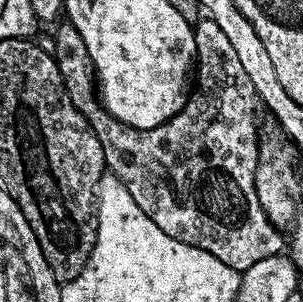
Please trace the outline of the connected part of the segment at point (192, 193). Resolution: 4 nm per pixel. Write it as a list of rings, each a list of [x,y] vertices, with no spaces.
[[[209,18],[199,19],[193,25],[193,29],[194,41],[198,47],[196,53],[196,83],[193,85],[183,108],[168,122],[164,122],[155,128],[127,128],[126,125],[114,119],[106,111],[101,99],[96,95],[94,66],[91,64],[90,55],[84,46],[84,38],[80,38],[80,30],[76,30],[76,26],[72,26],[69,22],[62,22],[53,29],[55,32],[52,55],[58,67],[62,84],[66,88],[68,98],[74,103],[74,108],[86,117],[87,125],[96,134],[96,138],[100,138],[100,146],[104,150],[104,158],[106,159],[109,175],[115,176],[128,190],[128,194],[132,194],[132,202],[138,207],[138,211],[143,212],[145,216],[150,218],[164,234],[168,234],[174,240],[180,241],[181,244],[187,244],[193,248],[198,248],[201,252],[207,252],[212,258],[224,262],[224,266],[232,266],[232,270],[236,270],[241,274],[248,270],[248,266],[256,266],[256,262],[264,262],[264,258],[279,255],[284,248],[283,233],[275,228],[274,223],[267,218],[260,206],[260,198],[256,198],[256,166],[260,155],[260,135],[258,136],[258,108],[260,112],[260,104],[255,97],[252,82],[248,82],[248,74],[244,74],[244,66],[240,66],[240,58],[236,58],[236,50],[232,50],[232,42],[228,42],[228,34],[224,34],[224,30],[220,30],[220,26],[216,26],[216,22]]]

